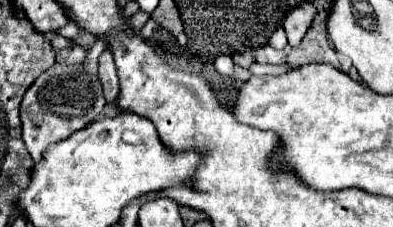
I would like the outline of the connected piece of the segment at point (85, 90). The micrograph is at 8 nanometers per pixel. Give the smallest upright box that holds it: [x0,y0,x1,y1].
[20,37,107,163]

